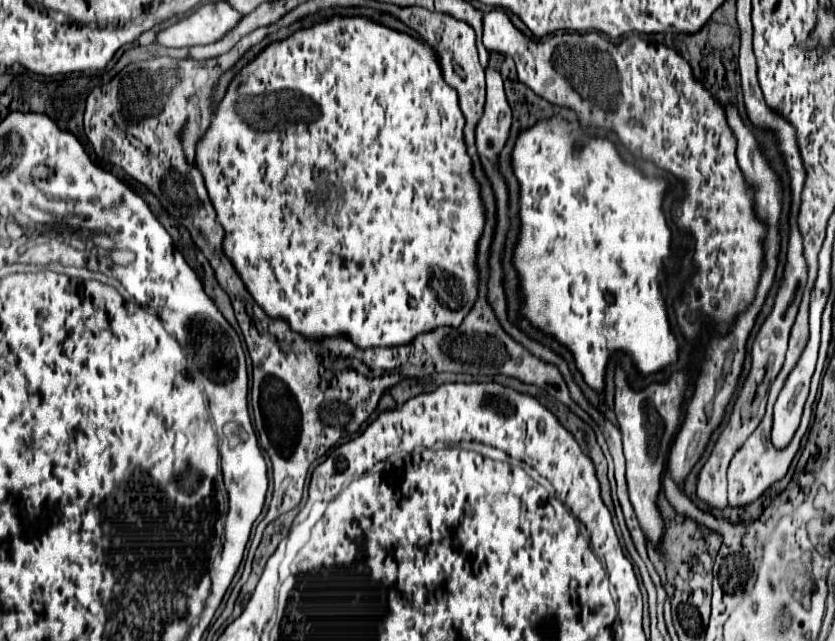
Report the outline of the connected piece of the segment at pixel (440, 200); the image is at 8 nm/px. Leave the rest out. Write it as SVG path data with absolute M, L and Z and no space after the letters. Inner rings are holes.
M336 15L328 21L304 27L282 41L270 43L248 61L230 81L224 99L212 113L210 127L204 131L202 139L198 139L196 159L218 221L224 227L224 255L234 263L246 289L266 315L272 319L286 319L290 329L304 339L314 341L342 335L358 349L398 347L412 343L418 335L438 327L460 327L478 299L480 273L476 255L486 225L480 183L472 173L472 161L464 145L464 125L466 119L462 117L458 93L442 79L442 67L434 47L362 15ZM312 173L318 177L318 185L312 183ZM334 185L335 192L330 189Z

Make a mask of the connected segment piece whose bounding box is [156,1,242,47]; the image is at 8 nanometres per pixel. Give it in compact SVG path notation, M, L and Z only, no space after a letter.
M224 1L206 3L178 23L160 29L156 43L164 47L192 47L214 43L222 39L240 21L240 17L242 15Z

